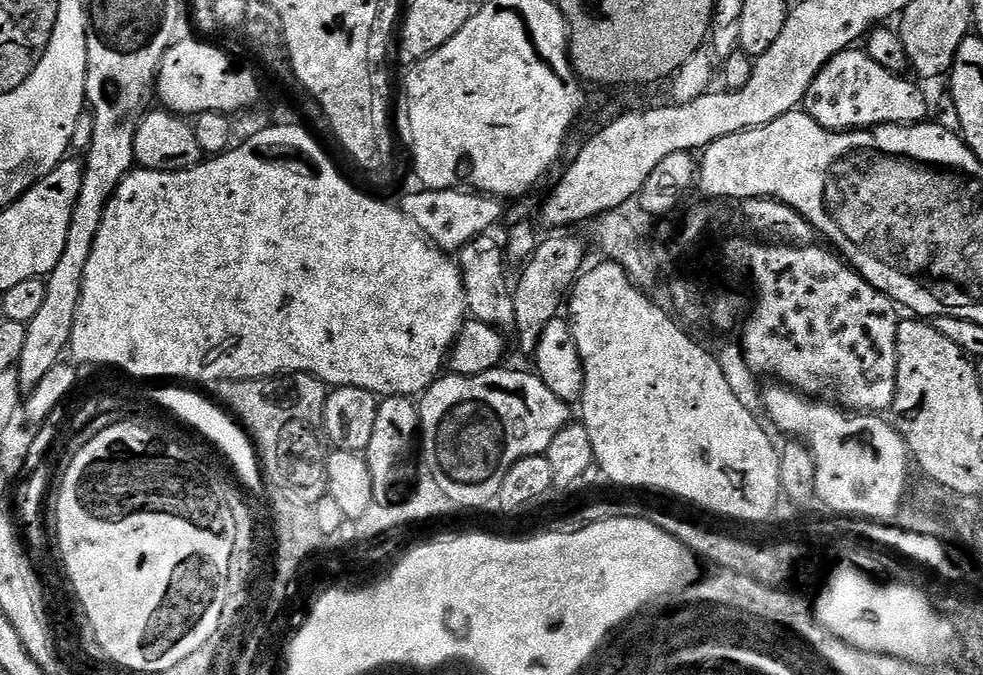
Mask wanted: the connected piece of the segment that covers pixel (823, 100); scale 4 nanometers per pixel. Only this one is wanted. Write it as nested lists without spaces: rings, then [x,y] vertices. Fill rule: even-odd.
[[[867,51],[840,52],[834,58],[830,58],[826,66],[822,66],[818,78],[814,78],[806,94],[802,108],[810,118],[814,118],[814,122],[818,122],[823,128],[829,128],[832,132],[855,132],[858,128],[877,128],[880,124],[919,124],[927,121],[930,116],[930,100],[924,97],[919,83],[911,84],[904,79],[908,78],[878,66],[878,62],[874,62],[874,58],[870,58]]]

